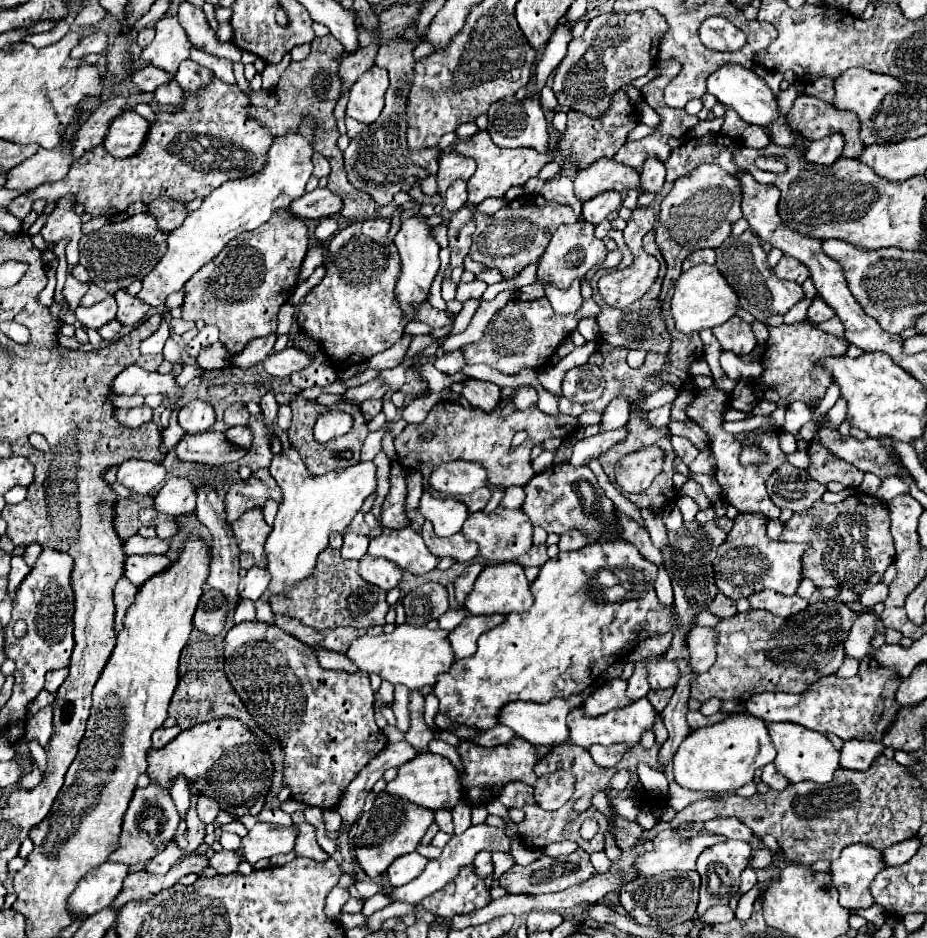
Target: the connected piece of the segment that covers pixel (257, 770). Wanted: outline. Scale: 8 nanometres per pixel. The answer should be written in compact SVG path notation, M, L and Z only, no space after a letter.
M214 719L208 723L200 723L192 729L182 731L172 743L160 751L150 751L148 753L148 775L152 777L154 783L170 789L172 779L178 775L186 775L188 785L192 791L200 795L214 795L220 803L222 811L230 811L236 817L242 817L246 813L258 815L266 803L266 795L270 793L272 787L272 775L274 775L274 761L266 747L252 735L246 723L240 719Z

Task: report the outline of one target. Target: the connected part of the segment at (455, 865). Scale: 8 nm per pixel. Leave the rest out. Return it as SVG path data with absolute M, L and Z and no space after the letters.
M480 823L480 825L472 825L468 827L462 835L454 835L452 841L444 847L442 855L438 859L432 859L428 861L426 869L420 873L418 879L406 883L404 887L396 887L396 889L390 889L388 895L392 897L392 901L406 901L406 903L420 903L424 897L432 895L434 891L442 889L450 879L456 877L456 871L464 865L470 865L476 857L478 851L510 851L510 839L506 837L506 833L494 833L494 827L488 825L488 823Z

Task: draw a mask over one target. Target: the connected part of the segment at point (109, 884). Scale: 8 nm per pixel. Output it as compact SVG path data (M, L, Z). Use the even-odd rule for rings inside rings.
M106 861L96 869L88 871L84 879L78 883L72 897L68 899L74 917L76 919L88 917L108 907L122 891L122 883L128 873L130 873L128 865L112 863L112 861Z

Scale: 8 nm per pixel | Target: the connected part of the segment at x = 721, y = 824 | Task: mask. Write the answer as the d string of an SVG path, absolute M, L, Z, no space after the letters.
M716 817L710 819L708 823L704 823L704 827L716 835L722 835L726 839L742 839L742 841L750 841L752 839L752 831L748 831L748 827L744 827L744 823L732 819L732 817Z

